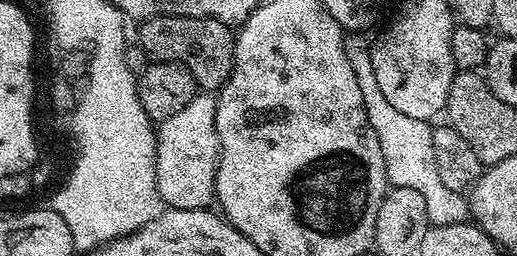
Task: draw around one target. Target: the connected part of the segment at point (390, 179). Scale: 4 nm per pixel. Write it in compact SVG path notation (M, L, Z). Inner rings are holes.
M358 33L351 34L346 41L346 52L348 61L352 61L352 73L356 73L356 85L360 85L360 93L364 101L364 110L368 121L372 125L374 132L378 134L378 140L384 153L384 165L386 166L386 181L390 187L403 187L404 189L416 189L420 197L424 197L424 205L428 208L428 221L431 227L440 225L456 225L465 223L470 219L470 200L463 192L448 189L440 177L440 172L436 169L436 153L432 153L432 133L434 127L425 119L408 117L400 113L392 104L384 98L384 93L380 93L380 85L376 85L376 73L372 69L371 44L365 43L363 36Z

